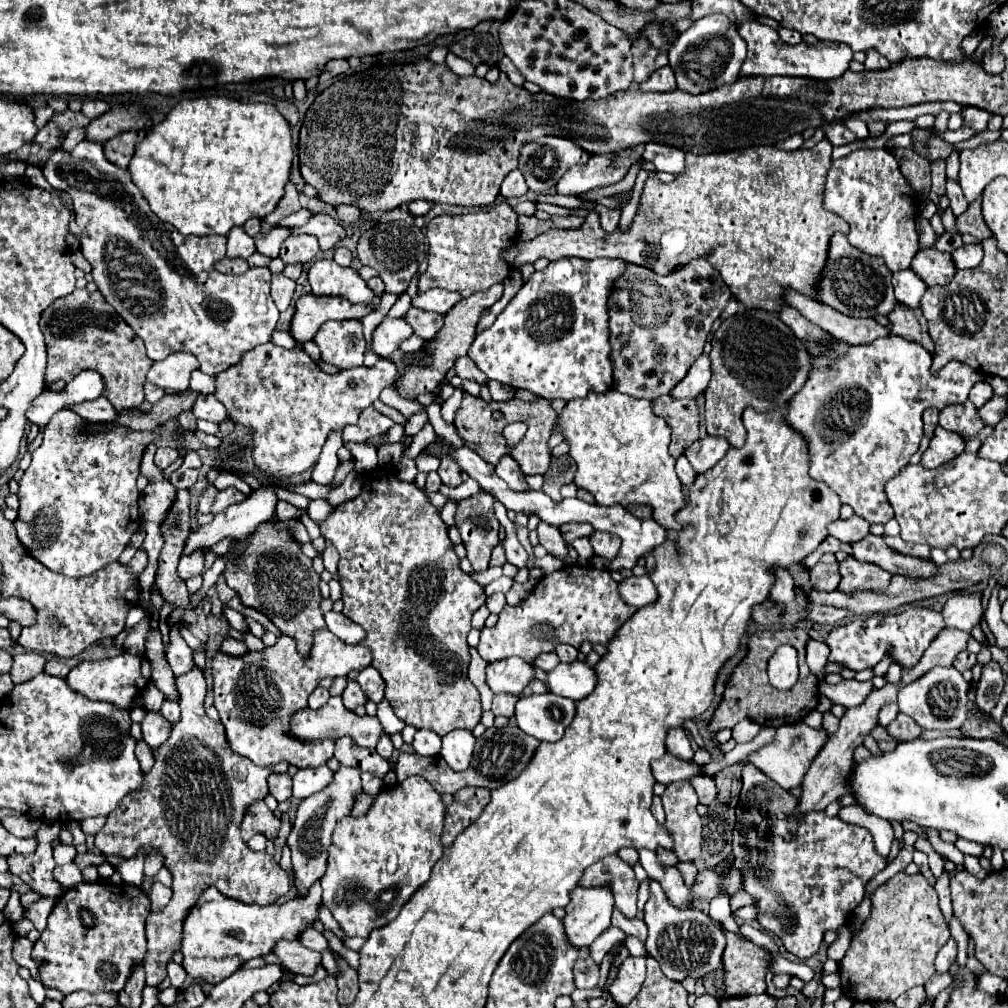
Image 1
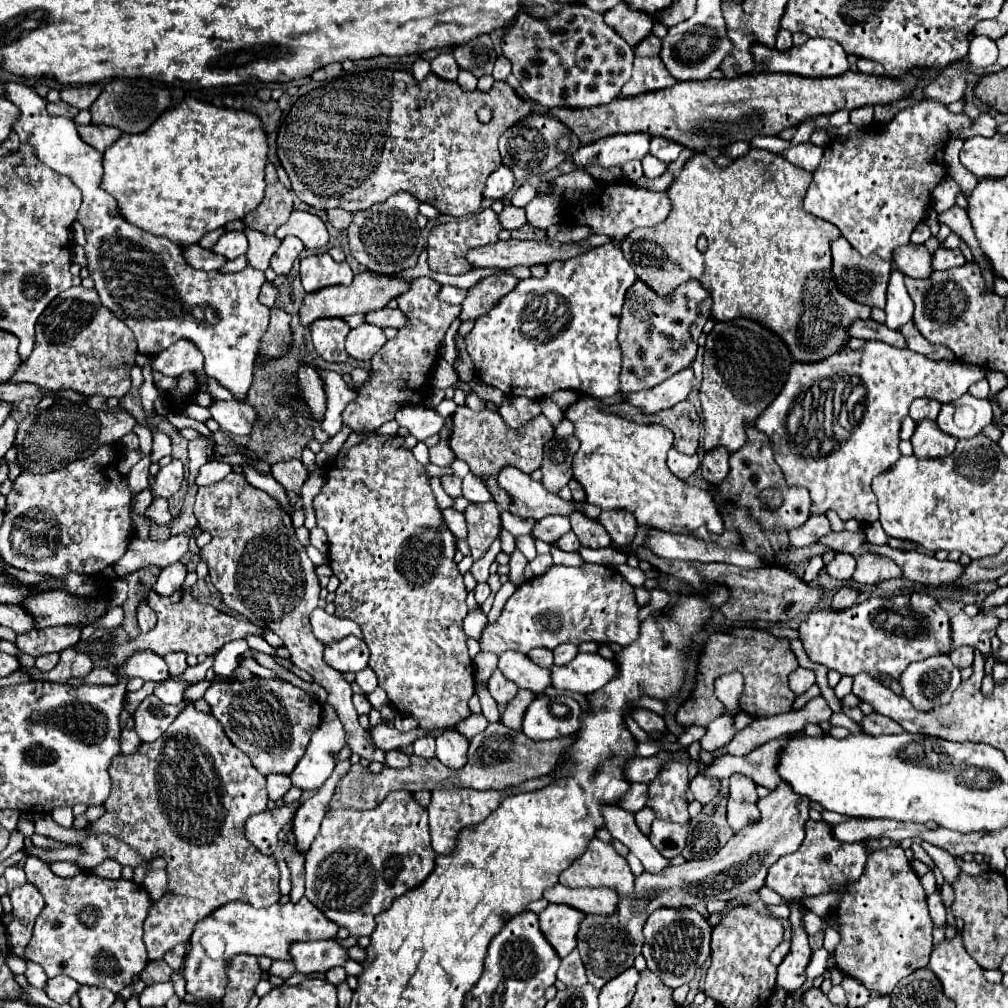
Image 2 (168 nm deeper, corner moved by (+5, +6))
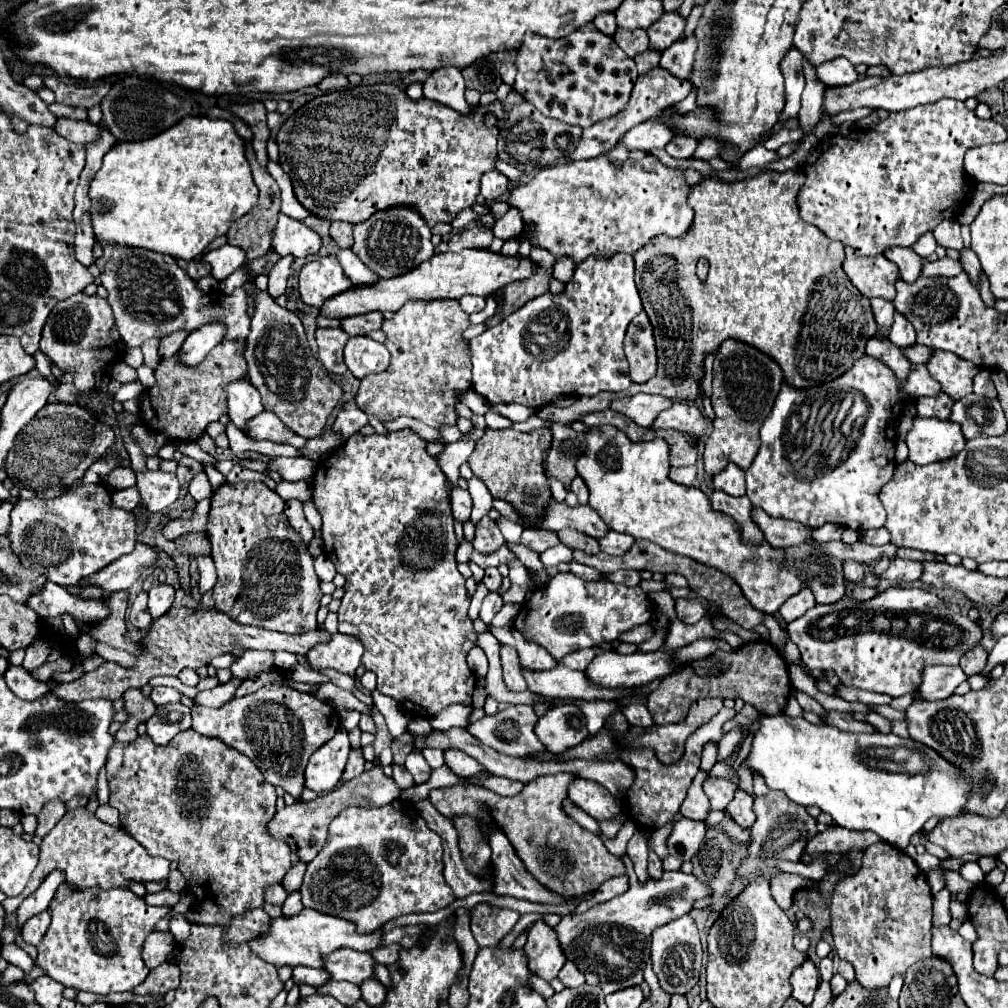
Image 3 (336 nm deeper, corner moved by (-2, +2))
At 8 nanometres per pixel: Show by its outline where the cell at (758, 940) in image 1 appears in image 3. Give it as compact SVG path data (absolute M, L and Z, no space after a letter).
M688 914L656 928L652 934L652 968L658 976L660 986L670 994L688 994L698 984L702 970L702 954L704 952L696 922Z

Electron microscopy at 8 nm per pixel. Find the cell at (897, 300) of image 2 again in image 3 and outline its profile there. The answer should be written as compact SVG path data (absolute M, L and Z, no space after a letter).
M896 312L894 314L894 324L892 324L890 332L888 332L888 338L898 348L906 348L906 346L912 346L916 342L916 330L914 330L912 322L906 316Z

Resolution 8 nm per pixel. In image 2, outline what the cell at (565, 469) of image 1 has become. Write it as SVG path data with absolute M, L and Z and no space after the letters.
M575 436L569 438L553 438L545 444L543 456L543 486L551 492L559 492L573 478L571 460L579 450L579 442Z

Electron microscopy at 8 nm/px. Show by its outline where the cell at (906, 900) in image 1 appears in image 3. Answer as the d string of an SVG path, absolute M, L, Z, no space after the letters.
M878 842L864 852L862 868L854 876L836 882L830 902L830 930L834 936L834 950L840 960L848 960L856 970L856 980L866 990L888 988L894 976L904 976L918 960L932 956L932 892L926 874L902 850L888 842Z

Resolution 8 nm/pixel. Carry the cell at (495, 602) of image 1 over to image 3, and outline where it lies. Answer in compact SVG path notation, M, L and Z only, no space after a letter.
M488 592L488 596L484 598L484 602L482 602L482 608L480 608L480 618L486 622L486 624L490 624L490 620L496 616L496 612L502 608L502 598L500 598L500 594L496 594L496 592Z

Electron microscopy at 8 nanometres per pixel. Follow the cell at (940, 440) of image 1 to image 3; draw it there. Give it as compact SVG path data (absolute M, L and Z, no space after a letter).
M914 418L914 428L908 432L906 436L906 444L908 444L908 460L912 460L914 464L932 464L932 462L940 462L946 458L956 456L966 440L960 434L960 426L956 426L950 420L938 420L938 418Z

